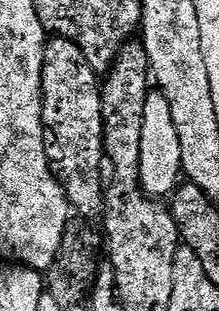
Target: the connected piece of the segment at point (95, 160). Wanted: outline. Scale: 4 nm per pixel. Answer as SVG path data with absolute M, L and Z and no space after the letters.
M62 36L47 39L42 67L42 123L58 143L62 157L56 160L56 175L71 209L82 218L103 211L104 187L100 182L102 143L102 90L99 73L88 66L88 58L76 42Z

